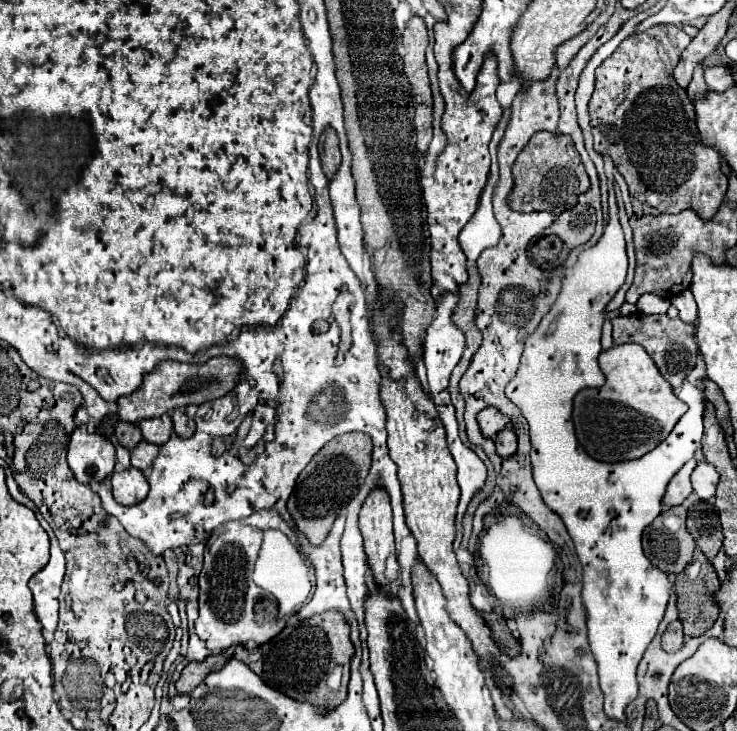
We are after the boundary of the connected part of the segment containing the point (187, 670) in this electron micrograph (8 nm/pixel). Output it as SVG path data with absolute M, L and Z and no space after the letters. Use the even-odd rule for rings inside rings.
M190 661L190 663L182 669L180 679L176 681L178 693L192 693L192 691L196 689L196 685L200 685L206 675L208 675L208 673L204 671L204 663Z

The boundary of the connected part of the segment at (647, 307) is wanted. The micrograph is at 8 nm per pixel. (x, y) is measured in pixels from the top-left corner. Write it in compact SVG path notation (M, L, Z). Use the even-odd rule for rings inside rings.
M646 293L644 297L636 303L636 307L638 307L638 311L642 311L642 313L646 313L647 315L665 314L670 308L670 300Z

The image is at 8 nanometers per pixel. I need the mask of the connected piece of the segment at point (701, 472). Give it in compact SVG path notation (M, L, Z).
M698 463L691 475L693 492L701 501L710 501L716 493L718 485L718 473L710 463Z

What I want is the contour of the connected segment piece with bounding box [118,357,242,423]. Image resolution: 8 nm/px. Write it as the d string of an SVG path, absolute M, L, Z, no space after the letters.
M214 357L200 365L188 365L178 361L162 361L152 373L148 373L138 391L124 395L118 399L118 417L128 423L140 423L142 419L152 419L168 413L170 409L188 407L188 405L202 405L206 401L214 401L228 391L234 389L240 363L228 357Z

